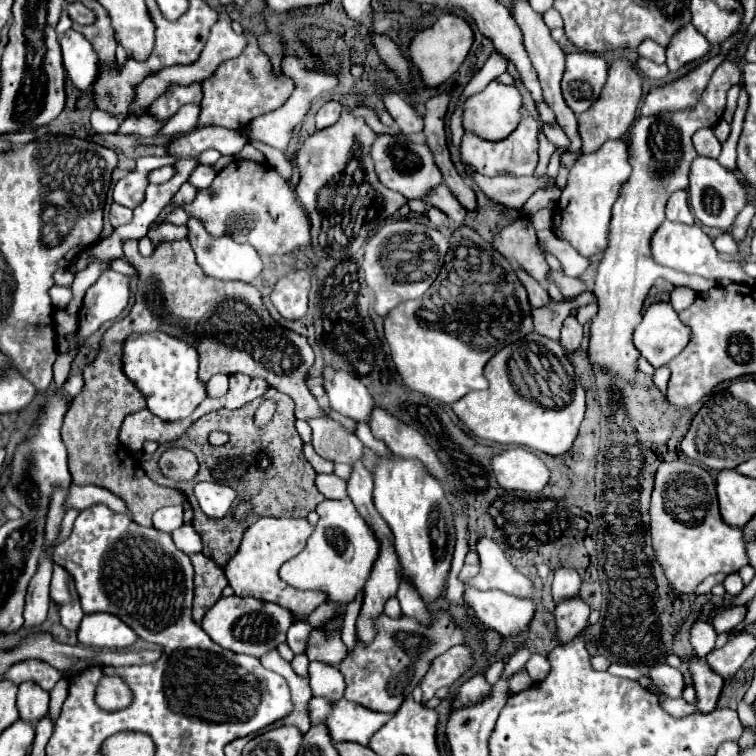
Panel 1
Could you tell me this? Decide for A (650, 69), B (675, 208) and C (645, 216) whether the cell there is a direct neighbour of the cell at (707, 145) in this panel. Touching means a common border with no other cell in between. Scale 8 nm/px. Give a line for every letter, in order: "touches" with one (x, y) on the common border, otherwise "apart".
A: apart
B: apart
C: touches (693, 134)

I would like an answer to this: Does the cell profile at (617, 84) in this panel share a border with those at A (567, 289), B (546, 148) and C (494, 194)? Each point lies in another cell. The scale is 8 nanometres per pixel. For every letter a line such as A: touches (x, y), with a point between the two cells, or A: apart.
A: apart
B: apart
C: apart

